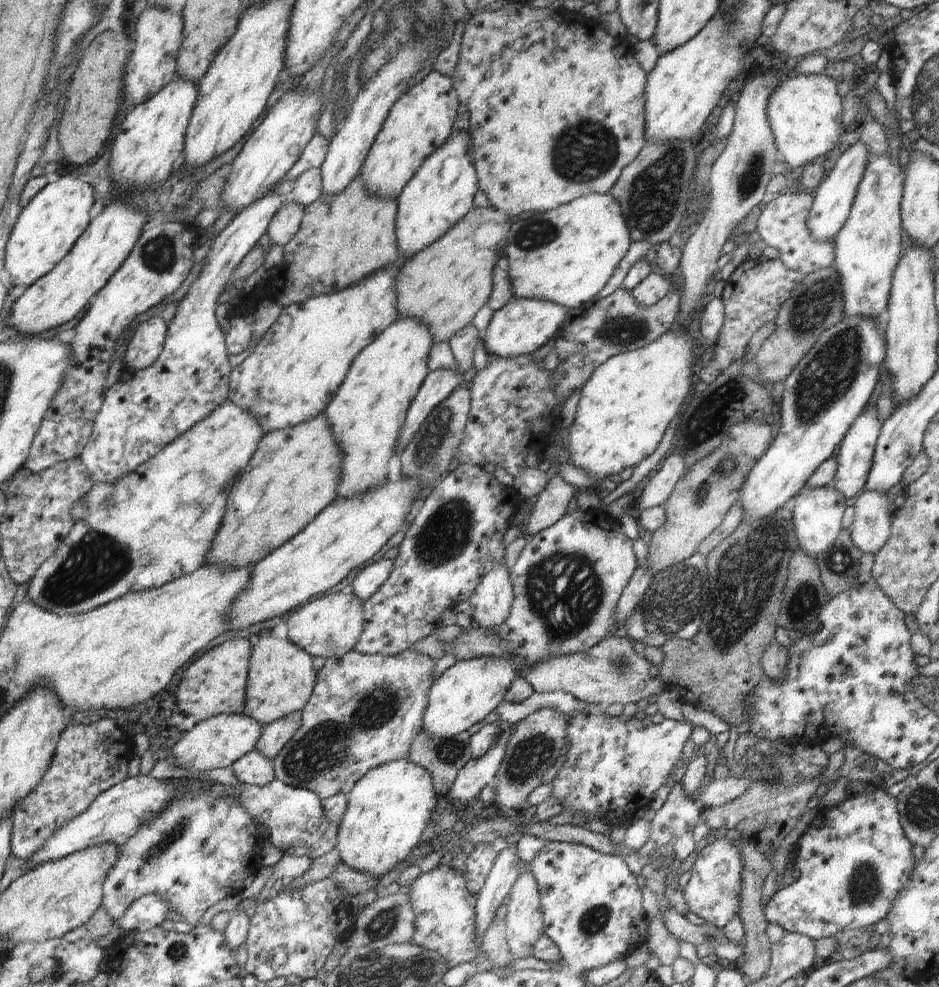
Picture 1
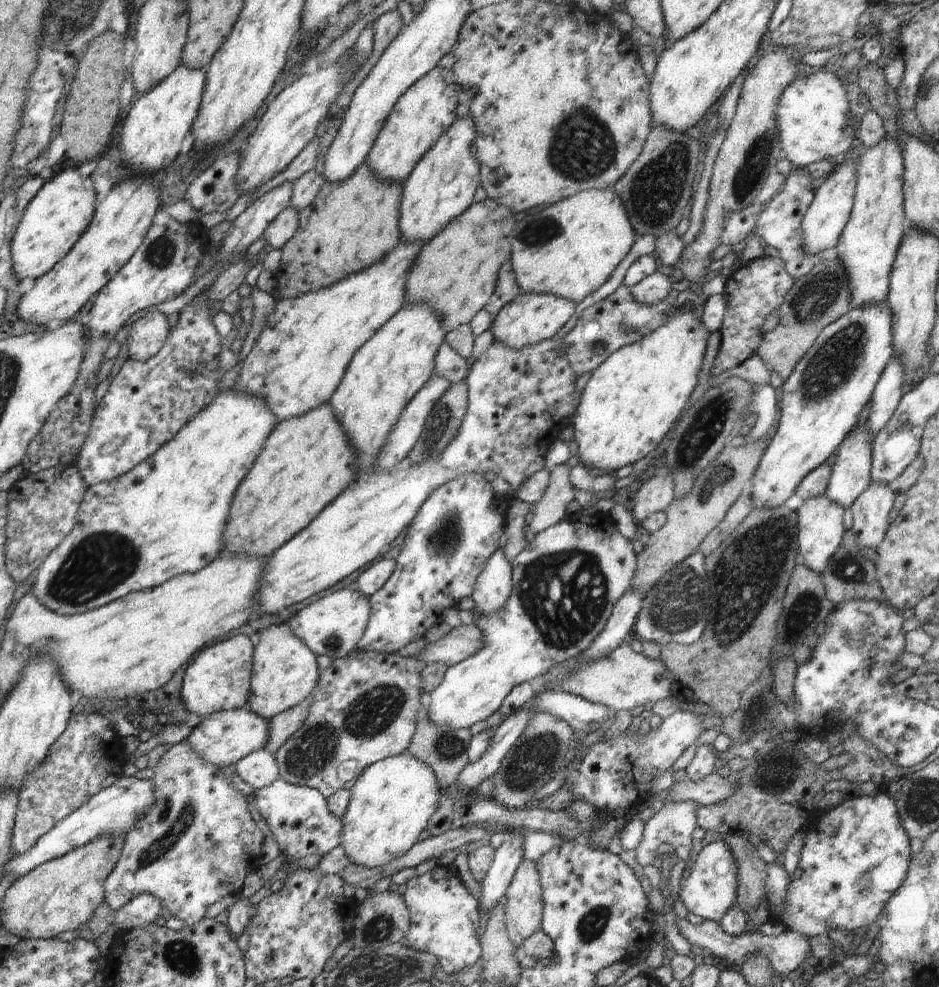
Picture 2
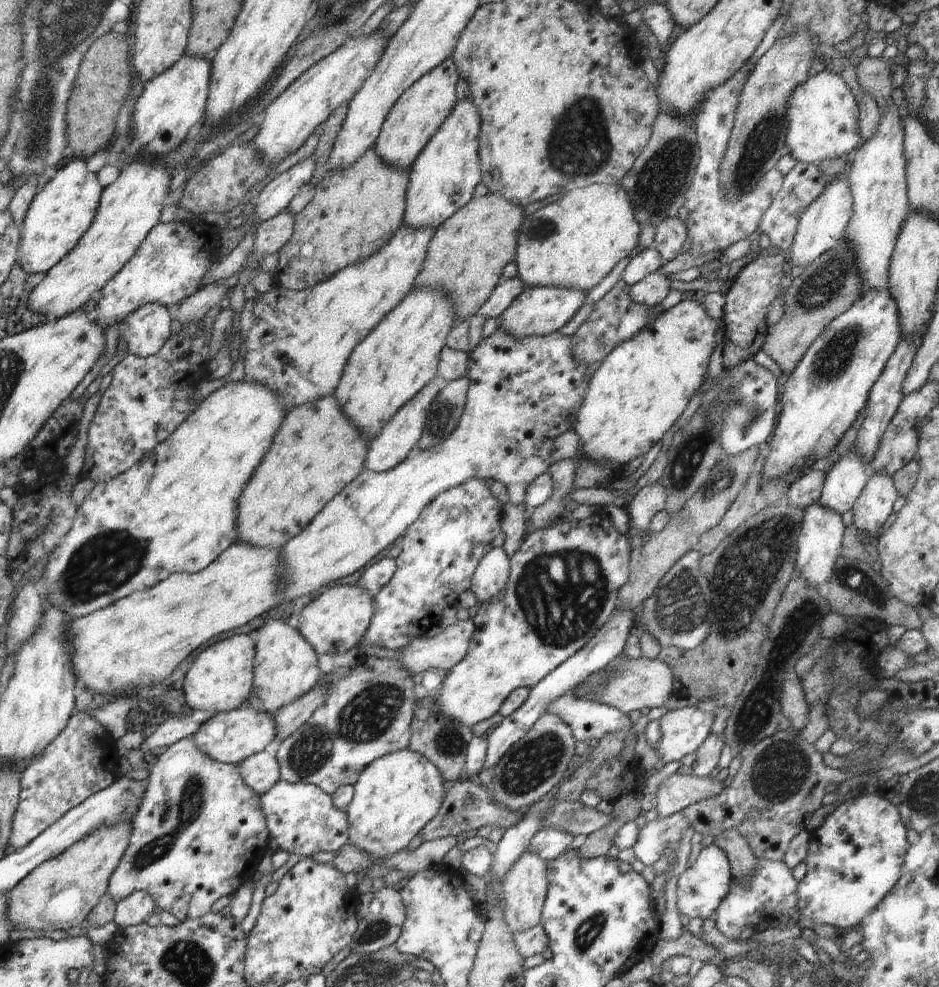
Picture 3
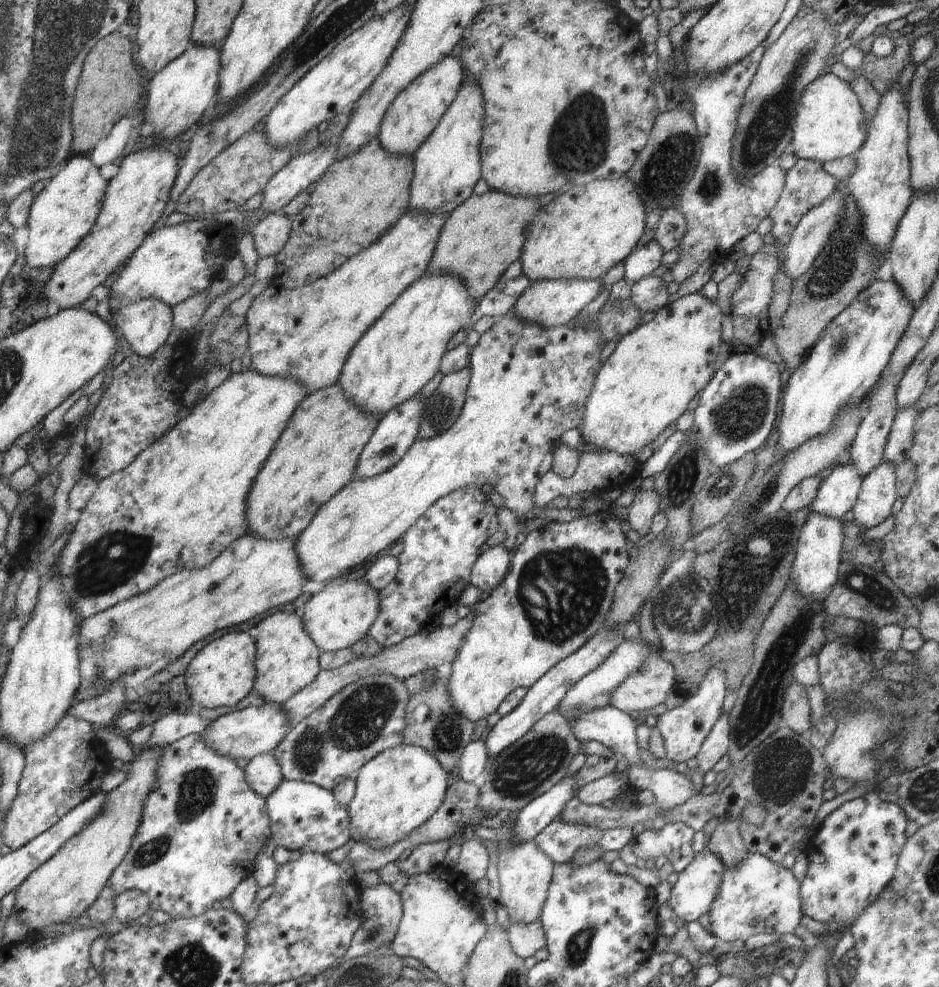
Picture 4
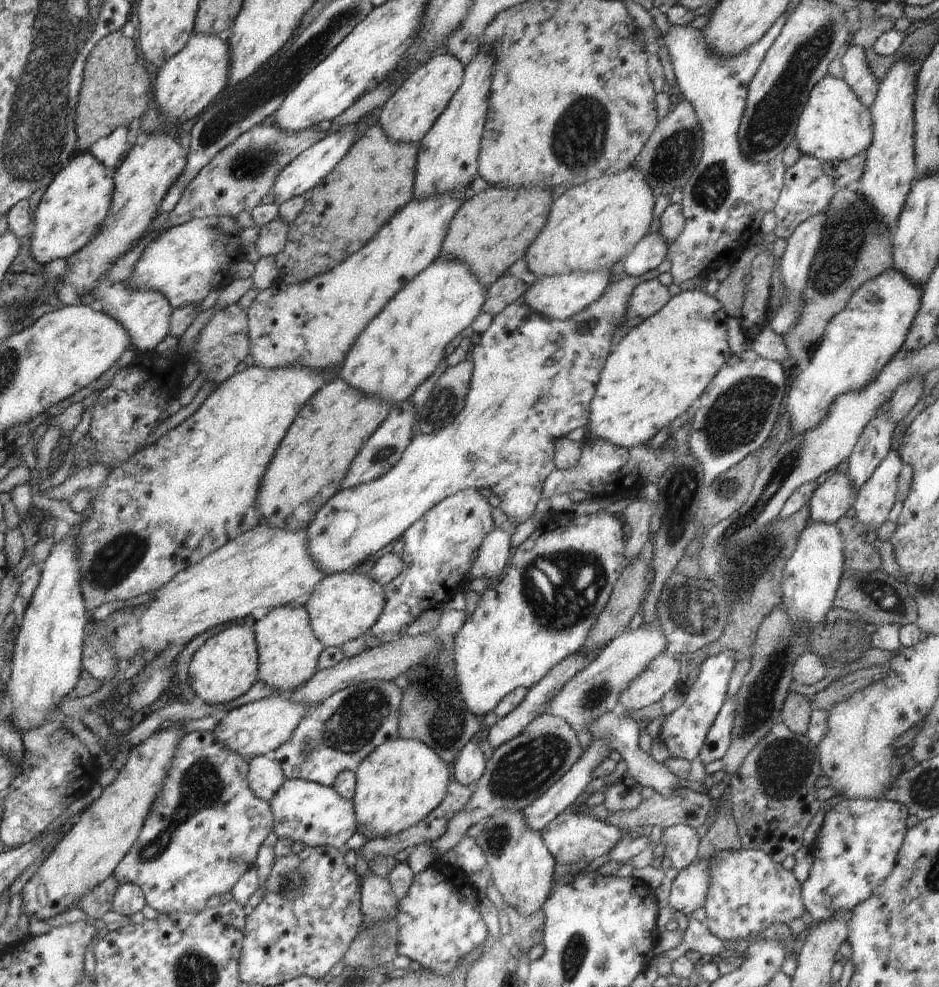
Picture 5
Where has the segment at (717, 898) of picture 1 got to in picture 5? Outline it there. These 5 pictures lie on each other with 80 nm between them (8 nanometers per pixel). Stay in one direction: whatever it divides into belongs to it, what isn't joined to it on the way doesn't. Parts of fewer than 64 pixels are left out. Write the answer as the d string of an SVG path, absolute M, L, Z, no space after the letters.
M710 859L692 862L686 868L679 870L672 881L667 903L676 912L683 912L689 920L705 905L710 884L708 860Z

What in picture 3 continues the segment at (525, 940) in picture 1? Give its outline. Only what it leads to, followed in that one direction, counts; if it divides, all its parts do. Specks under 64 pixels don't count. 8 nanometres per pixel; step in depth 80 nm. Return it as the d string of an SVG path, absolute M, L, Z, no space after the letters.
M530 850L509 868L502 882L503 915L512 934L527 931L529 928L541 924L541 914L548 890L547 862Z

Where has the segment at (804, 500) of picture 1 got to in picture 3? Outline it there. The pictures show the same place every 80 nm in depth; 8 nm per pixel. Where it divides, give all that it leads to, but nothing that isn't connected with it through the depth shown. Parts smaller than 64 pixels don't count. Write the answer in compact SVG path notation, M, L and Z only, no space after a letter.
M811 504L804 509L802 524L797 536L796 569L800 576L808 582L812 588L825 589L832 575L836 572L836 561L841 555L842 536L844 536L844 523L841 514L830 508L824 508L822 504Z

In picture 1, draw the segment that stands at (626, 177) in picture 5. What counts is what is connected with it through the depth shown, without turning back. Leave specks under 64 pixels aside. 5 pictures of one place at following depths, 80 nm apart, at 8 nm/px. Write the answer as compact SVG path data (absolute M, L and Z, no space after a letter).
M588 193L582 195L572 202L566 203L565 205L559 206L558 208L544 211L543 213L532 213L528 218L523 220L517 220L509 228L507 234L507 243L505 246L505 256L507 258L507 271L508 276L511 278L511 287L513 296L519 299L538 299L541 301L552 301L553 303L565 306L574 312L581 309L583 306L588 305L596 298L597 294L606 286L608 280L613 278L613 272L618 266L618 263L626 256L626 252L630 246L632 246L630 231L623 219L620 205L615 198L612 198L609 194L601 195L598 193Z

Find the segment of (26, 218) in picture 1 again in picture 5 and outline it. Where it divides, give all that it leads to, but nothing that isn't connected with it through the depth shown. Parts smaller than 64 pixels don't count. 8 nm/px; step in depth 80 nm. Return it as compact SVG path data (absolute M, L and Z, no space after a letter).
M78 152L70 162L54 177L42 195L33 212L33 226L30 234L31 256L40 264L47 265L55 260L67 259L96 236L99 226L108 214L111 196L115 186L113 178L106 175L106 167L89 152Z

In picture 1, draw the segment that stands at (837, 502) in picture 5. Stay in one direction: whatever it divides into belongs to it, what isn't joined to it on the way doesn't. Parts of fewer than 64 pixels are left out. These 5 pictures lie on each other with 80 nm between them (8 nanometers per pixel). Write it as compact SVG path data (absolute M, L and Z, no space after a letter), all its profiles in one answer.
M866 406L857 416L848 432L844 435L837 459L837 471L832 482L844 496L850 498L856 496L860 490L864 490L865 482L873 459L873 450L877 443L883 422L879 419L879 412L875 406Z

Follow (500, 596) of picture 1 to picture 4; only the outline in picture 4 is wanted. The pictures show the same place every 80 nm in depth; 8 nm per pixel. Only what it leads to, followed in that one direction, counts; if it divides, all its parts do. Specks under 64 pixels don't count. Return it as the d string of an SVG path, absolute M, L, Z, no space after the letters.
M503 543L490 547L484 552L470 574L470 585L483 593L483 597L495 590L506 577L510 568L511 554Z

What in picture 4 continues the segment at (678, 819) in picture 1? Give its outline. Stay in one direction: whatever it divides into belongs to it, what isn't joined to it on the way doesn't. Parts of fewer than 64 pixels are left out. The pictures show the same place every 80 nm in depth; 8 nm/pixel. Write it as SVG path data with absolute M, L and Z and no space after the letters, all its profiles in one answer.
M672 822L658 832L652 829L635 836L632 841L632 850L638 858L648 861L648 854L666 856L676 872L683 872L688 864L694 861L696 852L693 850L693 836L695 832L682 822Z

